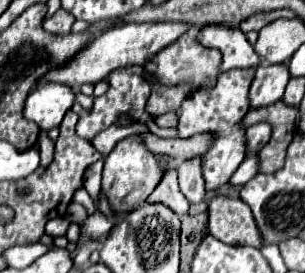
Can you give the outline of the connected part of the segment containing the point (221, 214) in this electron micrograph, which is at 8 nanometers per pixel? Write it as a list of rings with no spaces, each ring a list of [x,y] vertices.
[[[216,195],[210,201],[208,207],[210,213],[210,235],[214,235],[216,239],[228,243],[228,245],[250,245],[250,247],[260,247],[260,237],[258,237],[258,227],[254,225],[254,217],[250,213],[250,207],[246,203],[242,203],[240,199],[230,199],[230,197],[222,197]]]

